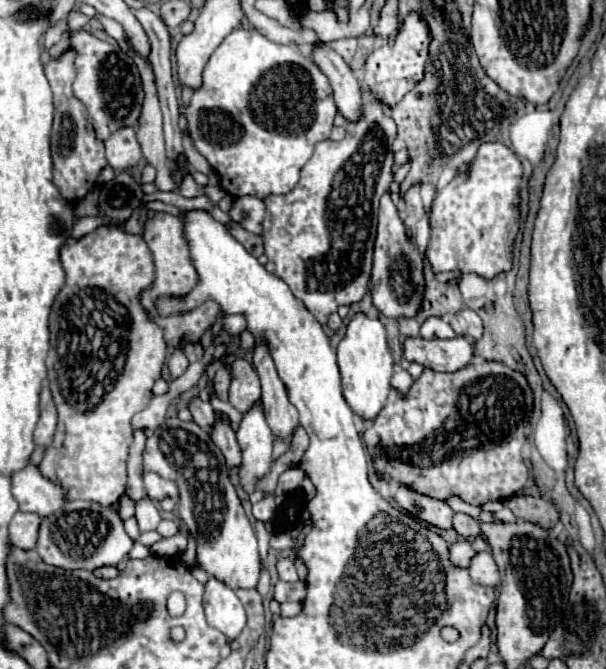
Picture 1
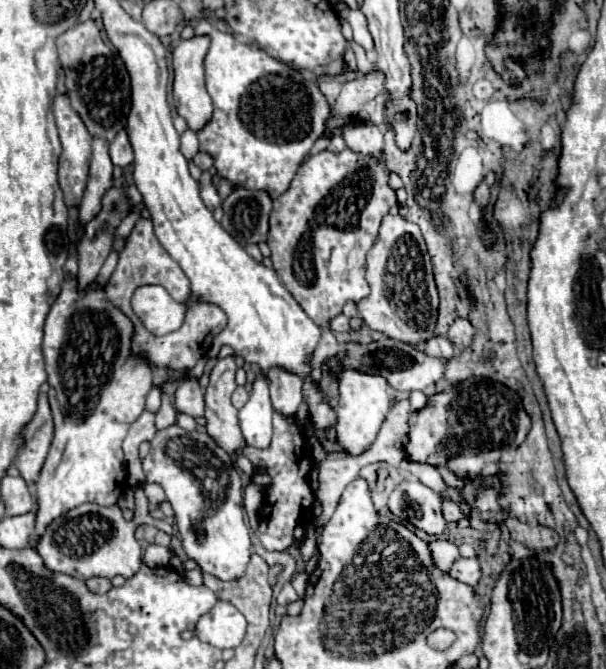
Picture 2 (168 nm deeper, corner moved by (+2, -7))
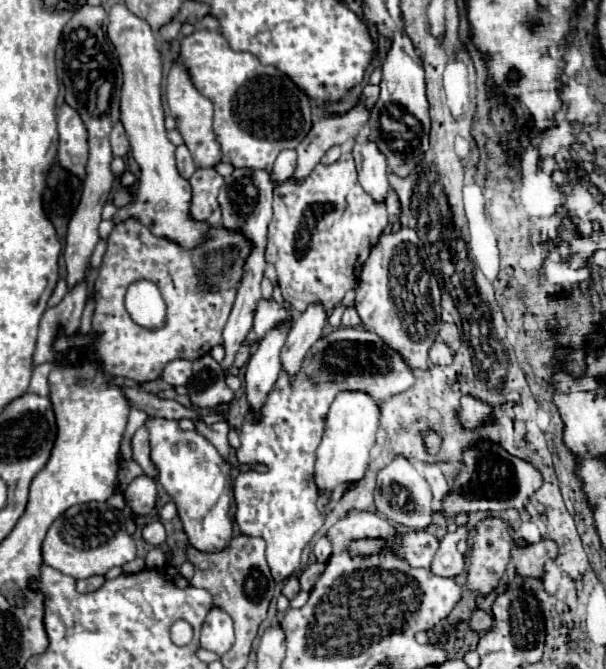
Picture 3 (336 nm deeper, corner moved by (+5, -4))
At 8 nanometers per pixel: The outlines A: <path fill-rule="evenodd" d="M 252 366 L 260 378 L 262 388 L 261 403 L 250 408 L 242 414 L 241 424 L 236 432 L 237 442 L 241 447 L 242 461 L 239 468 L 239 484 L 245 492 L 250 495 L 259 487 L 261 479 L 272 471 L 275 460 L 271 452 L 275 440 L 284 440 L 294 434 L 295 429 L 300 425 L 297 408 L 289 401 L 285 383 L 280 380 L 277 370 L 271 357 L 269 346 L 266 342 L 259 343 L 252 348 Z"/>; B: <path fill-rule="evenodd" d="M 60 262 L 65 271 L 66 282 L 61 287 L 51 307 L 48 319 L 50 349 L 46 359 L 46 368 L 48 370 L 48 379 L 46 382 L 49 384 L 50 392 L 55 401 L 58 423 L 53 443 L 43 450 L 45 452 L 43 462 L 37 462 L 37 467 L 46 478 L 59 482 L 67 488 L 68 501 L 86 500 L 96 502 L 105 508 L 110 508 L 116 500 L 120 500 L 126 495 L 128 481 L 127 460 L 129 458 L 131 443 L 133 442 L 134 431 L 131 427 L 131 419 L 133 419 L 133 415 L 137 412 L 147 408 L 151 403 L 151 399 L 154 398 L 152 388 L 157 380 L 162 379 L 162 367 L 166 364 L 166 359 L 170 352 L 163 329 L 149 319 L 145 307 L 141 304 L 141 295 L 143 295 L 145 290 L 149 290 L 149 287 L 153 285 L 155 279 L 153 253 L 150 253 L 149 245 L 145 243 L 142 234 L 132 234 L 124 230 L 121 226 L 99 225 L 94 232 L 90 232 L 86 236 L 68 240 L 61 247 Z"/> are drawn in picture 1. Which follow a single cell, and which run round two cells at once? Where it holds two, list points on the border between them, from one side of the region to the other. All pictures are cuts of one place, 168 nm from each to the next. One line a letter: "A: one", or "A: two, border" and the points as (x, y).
A: two, border (261, 402), (264, 420), (276, 439)
B: one

